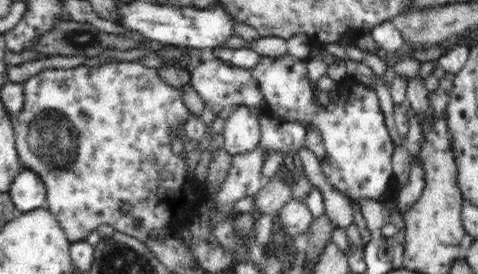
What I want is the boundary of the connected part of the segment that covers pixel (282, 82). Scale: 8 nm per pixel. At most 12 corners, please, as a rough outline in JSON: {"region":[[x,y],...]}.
{"region":[[261,56],[263,104],[312,125],[328,184],[362,206],[393,187],[376,91],[342,87],[323,107],[307,62]]}

